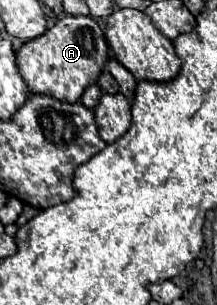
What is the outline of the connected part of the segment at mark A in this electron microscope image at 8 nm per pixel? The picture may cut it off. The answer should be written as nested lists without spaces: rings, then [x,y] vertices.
[[[63,16],[43,36],[25,42],[17,56],[17,66],[33,94],[45,94],[61,102],[79,102],[85,88],[95,84],[105,62],[107,44],[99,24],[89,16]]]

